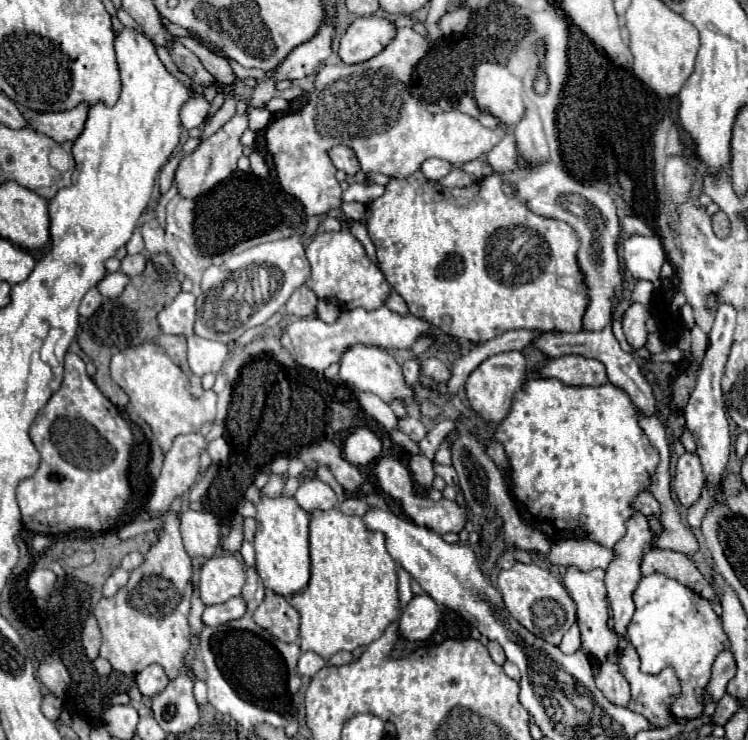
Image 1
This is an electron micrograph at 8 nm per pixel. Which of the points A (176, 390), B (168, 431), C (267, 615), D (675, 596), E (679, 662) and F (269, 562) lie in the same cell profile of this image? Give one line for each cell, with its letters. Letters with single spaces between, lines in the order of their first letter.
A B
C
D E
F

